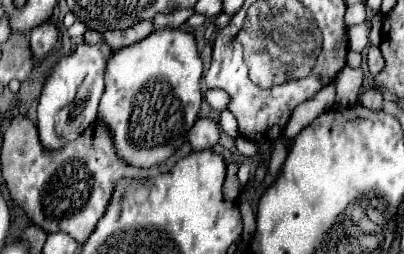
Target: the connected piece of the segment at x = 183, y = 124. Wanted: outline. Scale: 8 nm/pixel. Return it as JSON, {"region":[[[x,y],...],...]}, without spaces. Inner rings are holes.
{"region":[[[172,28],[154,30],[148,38],[112,54],[104,72],[106,88],[98,106],[98,120],[110,130],[114,148],[124,162],[140,168],[150,168],[166,162],[184,144],[202,104],[198,78],[202,78],[202,60],[198,56],[196,40],[190,32]]]}

